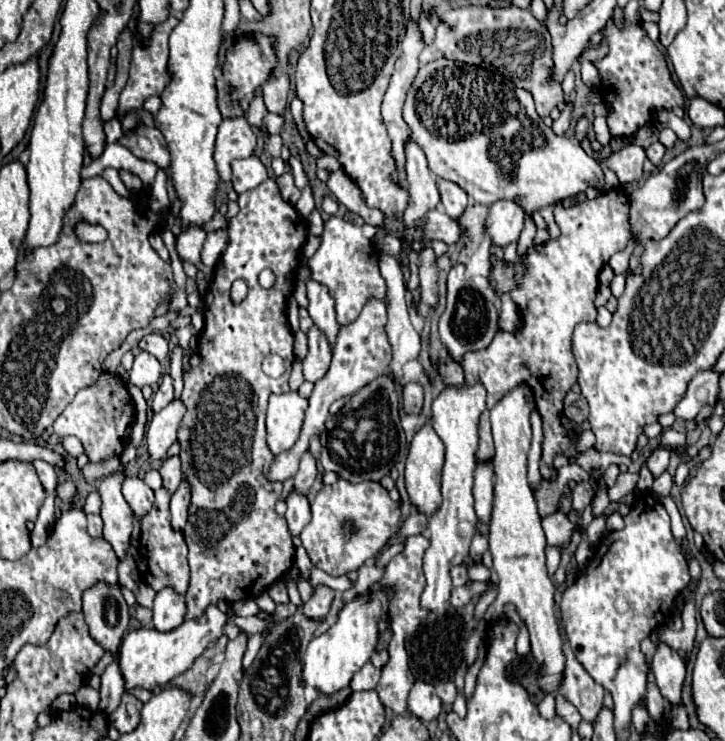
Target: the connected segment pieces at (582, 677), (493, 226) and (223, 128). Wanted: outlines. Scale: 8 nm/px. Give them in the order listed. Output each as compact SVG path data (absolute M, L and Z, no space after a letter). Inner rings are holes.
M566 649L568 653L568 669L564 671L564 685L560 685L560 693L568 697L580 715L584 717L586 723L594 723L602 709L602 699L604 699L604 687L598 685L588 671L572 657L572 651Z
M496 201L490 207L488 217L486 217L486 235L492 241L492 251L500 251L506 245L514 243L520 237L522 225L524 225L524 209L520 207L520 203L516 203L516 201Z
M246 115L224 119L218 127L218 139L216 139L216 151L214 151L214 161L218 167L220 179L230 181L232 177L230 163L240 157L250 157L254 153L254 147L256 147L256 135Z

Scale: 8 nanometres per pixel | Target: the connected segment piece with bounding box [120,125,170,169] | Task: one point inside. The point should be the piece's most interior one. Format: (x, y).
(148, 143)

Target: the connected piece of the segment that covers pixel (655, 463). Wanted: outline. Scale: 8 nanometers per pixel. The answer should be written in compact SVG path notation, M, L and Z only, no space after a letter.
M656 449L656 451L648 457L646 465L648 465L648 469L650 469L650 473L652 473L654 479L658 479L658 477L666 471L668 461L670 461L670 451L666 451L666 449Z

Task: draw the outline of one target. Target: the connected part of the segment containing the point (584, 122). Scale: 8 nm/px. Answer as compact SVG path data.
M580 115L578 121L574 123L574 139L576 139L576 141L582 141L590 129L592 129L590 117L588 117L588 115Z

